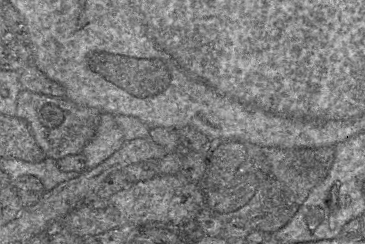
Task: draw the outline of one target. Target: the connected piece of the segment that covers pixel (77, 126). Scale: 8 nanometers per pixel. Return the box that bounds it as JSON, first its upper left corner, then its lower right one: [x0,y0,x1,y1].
[16,90,103,160]

